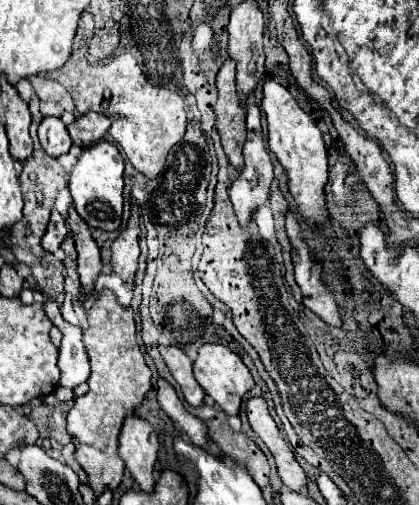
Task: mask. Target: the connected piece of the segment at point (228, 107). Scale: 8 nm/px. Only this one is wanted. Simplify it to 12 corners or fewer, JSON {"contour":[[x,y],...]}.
{"contour":[[237,64],[217,72],[215,124],[233,168],[243,164],[245,108],[235,88]]}

